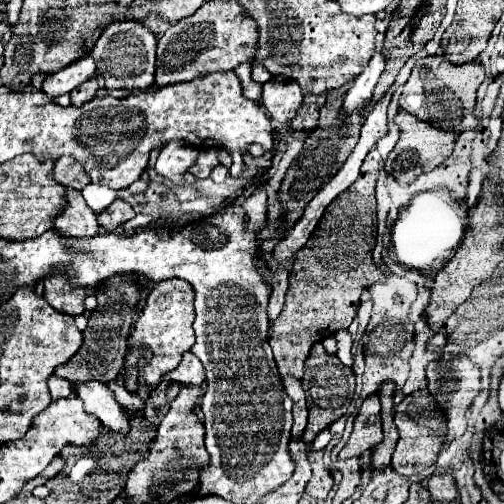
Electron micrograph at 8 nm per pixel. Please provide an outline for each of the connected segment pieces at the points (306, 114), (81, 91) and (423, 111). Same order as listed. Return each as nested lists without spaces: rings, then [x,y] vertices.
[[[305,95],[299,115],[291,121],[293,131],[313,131],[317,127],[319,109],[325,105],[325,95]]]
[[[81,85],[73,93],[69,93],[71,104],[80,107],[83,103],[91,101],[97,95],[97,89],[99,89],[99,85]]]
[[[443,55],[423,57],[415,63],[415,69],[409,77],[409,81],[403,87],[403,93],[399,95],[401,109],[413,113],[415,117],[429,121],[433,127],[455,131],[455,135],[477,129],[479,119],[473,115],[475,111],[475,99],[477,89],[485,79],[485,69],[481,63],[465,63],[465,65],[453,65]]]

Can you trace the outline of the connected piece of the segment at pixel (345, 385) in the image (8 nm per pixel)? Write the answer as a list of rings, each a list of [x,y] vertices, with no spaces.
[[[317,343],[311,349],[311,355],[305,363],[305,377],[301,381],[305,395],[307,395],[307,407],[309,407],[309,425],[303,433],[303,443],[311,445],[319,431],[327,429],[333,421],[343,417],[349,409],[349,403],[355,393],[355,375],[349,367],[343,367],[335,355],[329,355],[321,343]]]

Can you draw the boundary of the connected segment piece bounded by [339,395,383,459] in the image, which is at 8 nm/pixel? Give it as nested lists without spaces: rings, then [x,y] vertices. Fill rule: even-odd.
[[[369,395],[361,409],[359,415],[355,417],[355,427],[353,433],[347,441],[347,445],[341,449],[339,459],[349,459],[349,457],[359,457],[367,449],[377,447],[377,443],[383,439],[383,429],[381,429],[381,405],[377,395]]]

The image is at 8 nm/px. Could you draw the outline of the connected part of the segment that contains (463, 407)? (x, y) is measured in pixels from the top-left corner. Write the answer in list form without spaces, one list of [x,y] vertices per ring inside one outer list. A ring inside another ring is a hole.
[[[443,353],[439,359],[431,361],[427,365],[427,379],[429,379],[429,393],[435,397],[435,401],[445,409],[447,423],[449,423],[449,435],[447,439],[457,439],[467,429],[465,413],[471,407],[473,399],[481,391],[481,367],[467,359],[465,355],[451,355]]]

